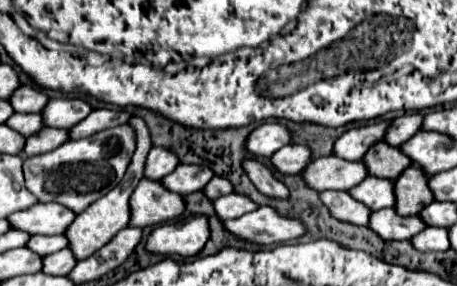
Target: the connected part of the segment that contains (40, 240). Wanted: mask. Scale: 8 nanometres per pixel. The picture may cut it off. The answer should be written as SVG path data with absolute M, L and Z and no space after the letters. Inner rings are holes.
M34 235L28 241L28 247L36 251L38 255L52 255L64 247L68 247L68 237L66 235Z

